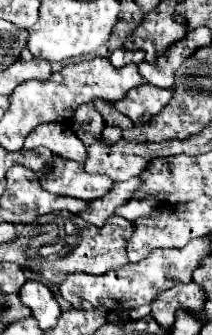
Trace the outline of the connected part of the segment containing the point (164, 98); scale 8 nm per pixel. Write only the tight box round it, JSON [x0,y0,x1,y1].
[114,83,170,126]

